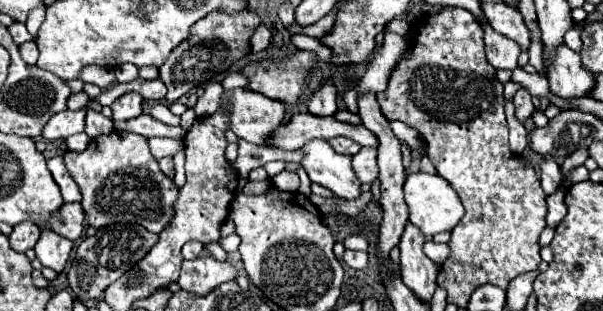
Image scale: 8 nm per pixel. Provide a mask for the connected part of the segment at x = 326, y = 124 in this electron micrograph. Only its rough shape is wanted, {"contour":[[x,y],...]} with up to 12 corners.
{"contour":[[297,113],[269,145],[295,151],[311,139],[347,137],[375,147],[363,125]]}

